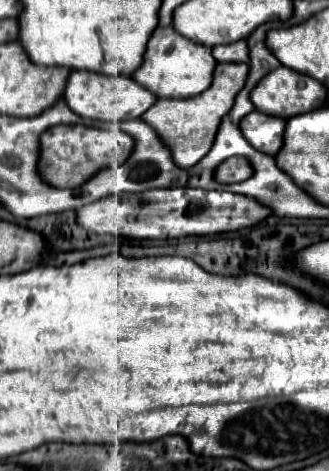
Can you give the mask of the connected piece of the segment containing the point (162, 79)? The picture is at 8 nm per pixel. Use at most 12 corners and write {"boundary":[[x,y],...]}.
{"boundary":[[155,28],[131,74],[157,98],[211,86],[217,60],[173,28]]}

